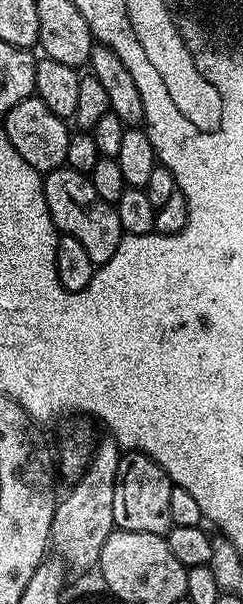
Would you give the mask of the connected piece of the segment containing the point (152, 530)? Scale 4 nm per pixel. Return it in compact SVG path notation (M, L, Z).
M139 450L124 453L117 467L113 495L113 520L116 527L129 532L166 536L172 527L169 516L169 492L172 485L171 477L149 456Z

